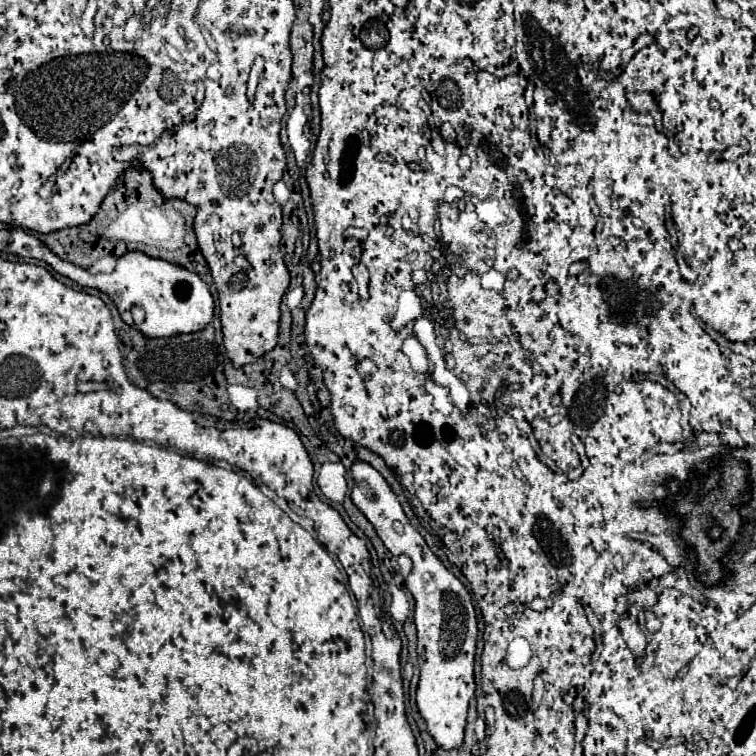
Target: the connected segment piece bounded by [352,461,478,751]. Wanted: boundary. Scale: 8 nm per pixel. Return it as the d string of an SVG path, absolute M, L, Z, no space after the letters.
M356 461L352 465L352 501L374 525L378 537L392 555L408 555L412 559L412 571L406 577L406 587L414 595L414 623L418 629L418 663L420 681L416 691L416 705L426 721L428 733L440 749L458 749L464 741L464 727L468 715L468 703L475 693L474 660L478 621L472 605L472 597L466 587L454 577L440 559L430 551L422 535L410 525L394 491L386 479L368 463Z

